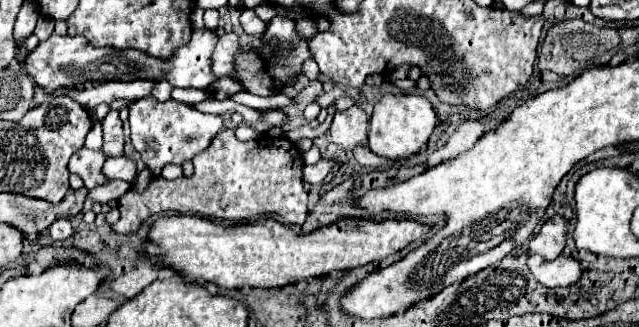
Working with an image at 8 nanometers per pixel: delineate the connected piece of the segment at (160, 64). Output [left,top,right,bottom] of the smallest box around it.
[24,30,218,94]

